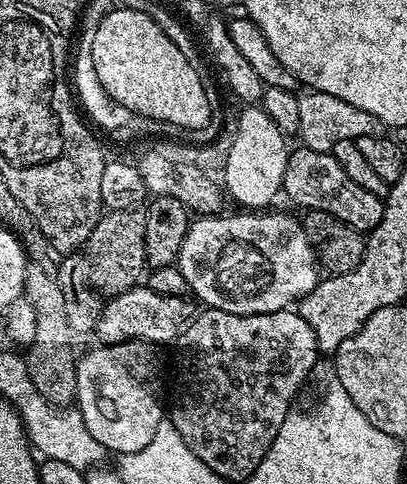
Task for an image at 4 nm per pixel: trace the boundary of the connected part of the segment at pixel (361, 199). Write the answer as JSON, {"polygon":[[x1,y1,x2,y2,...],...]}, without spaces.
{"polygon":[[303,147,293,148,289,152,288,162,286,163,282,193,283,196,288,196,294,204,301,205,301,210,326,211,330,215,334,215,334,219,342,219,342,223,354,227,359,233,365,235,371,233,374,227,378,227,378,223,382,223,384,198,373,195,371,191,365,191,361,185,354,183,354,179,350,179,350,175,346,175,346,171,342,171,342,167,338,167,338,159,334,159,331,153,323,153]]}

